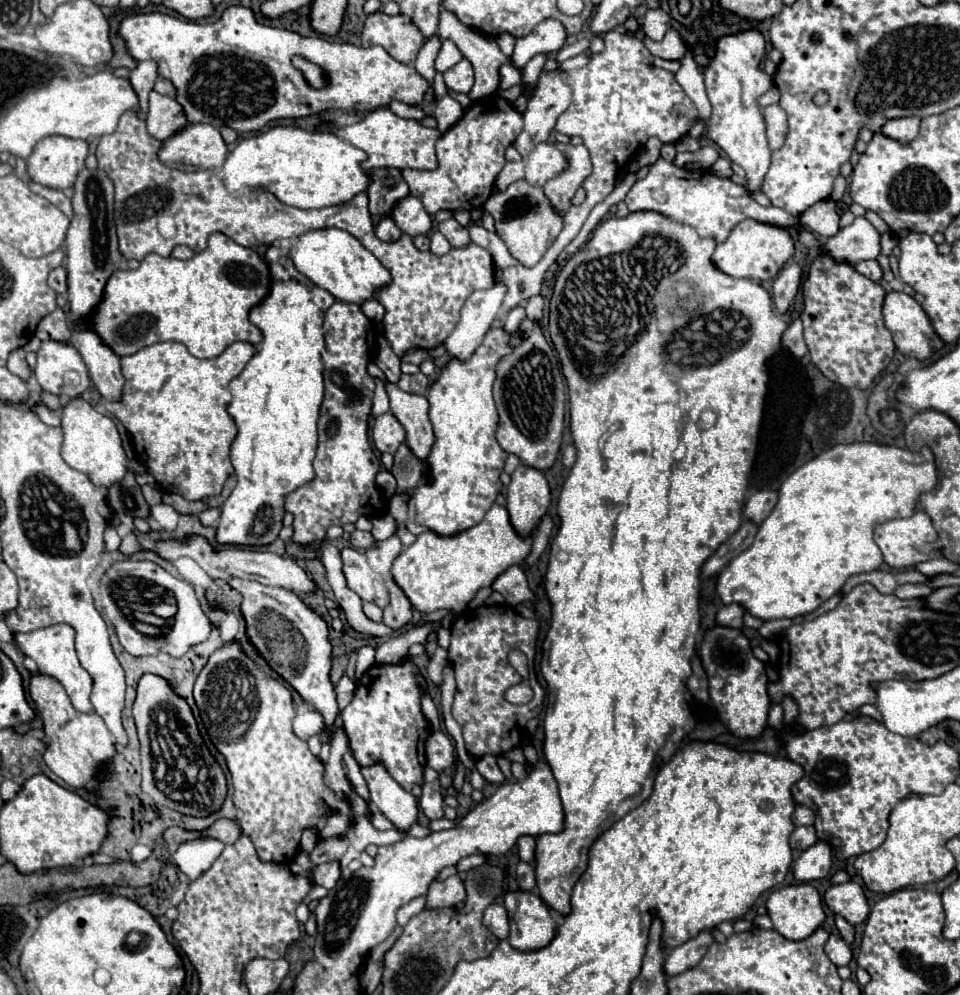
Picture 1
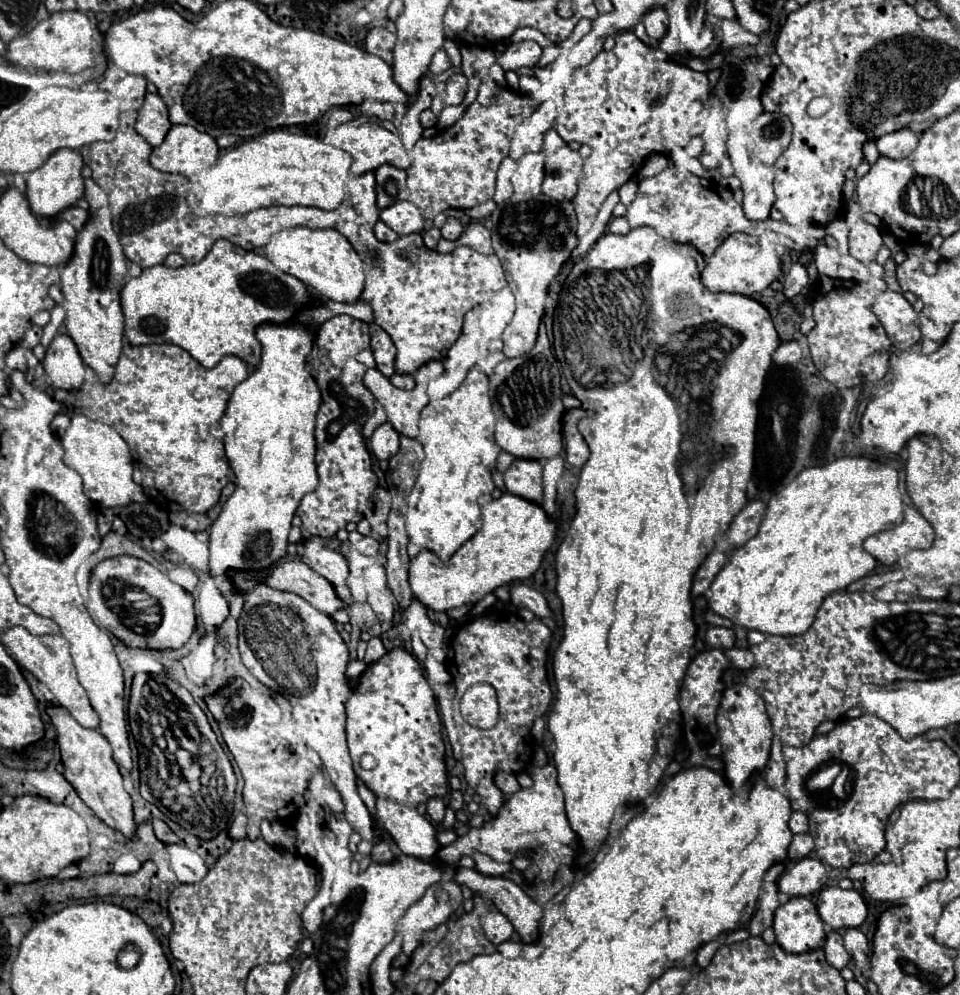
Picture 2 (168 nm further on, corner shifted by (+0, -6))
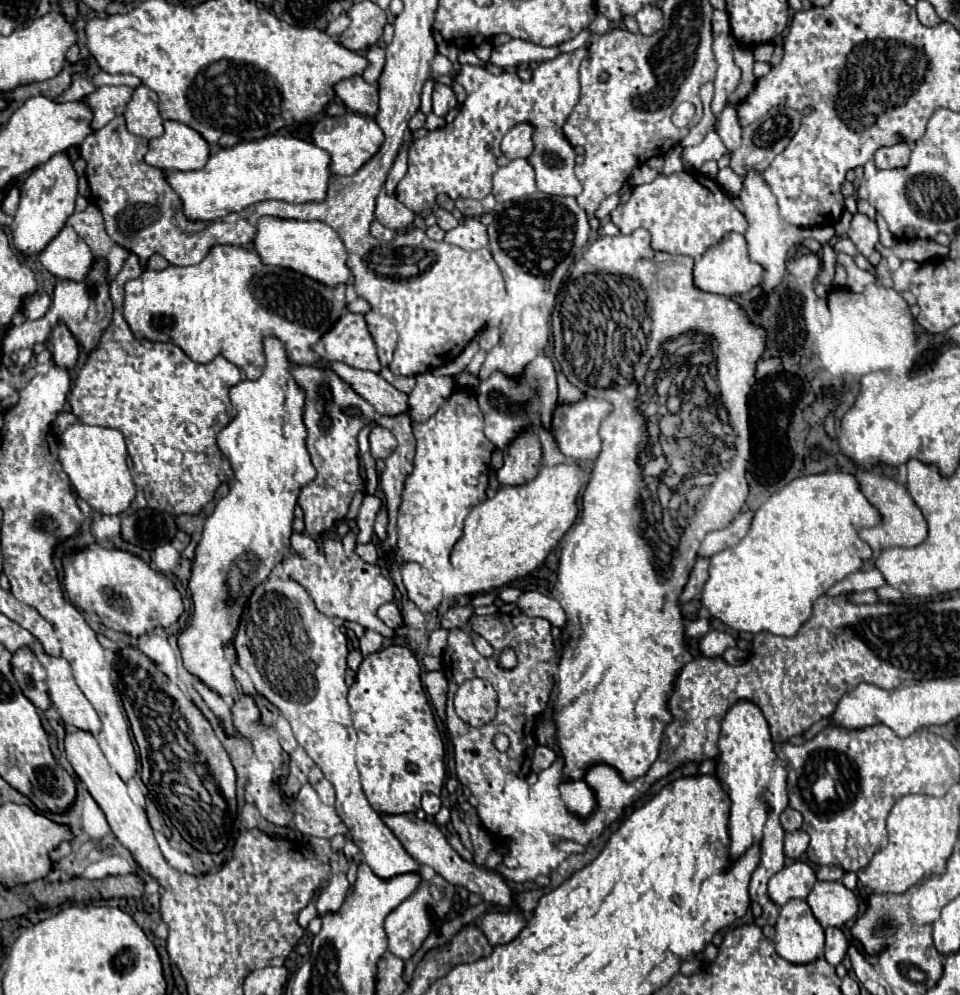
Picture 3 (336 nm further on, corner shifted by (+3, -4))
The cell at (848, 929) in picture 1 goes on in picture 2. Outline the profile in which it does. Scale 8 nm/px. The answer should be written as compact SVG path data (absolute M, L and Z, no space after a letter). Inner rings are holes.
M848 927L844 935L844 947L852 955L852 959L864 967L864 975L870 977L870 965L868 965L868 939L862 931L856 927Z

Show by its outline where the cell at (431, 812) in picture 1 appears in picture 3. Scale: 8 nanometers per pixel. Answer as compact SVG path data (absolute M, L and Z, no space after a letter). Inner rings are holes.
M425 793L425 797L423 797L423 811L425 811L429 817L433 817L433 815L440 810L441 805L442 801L439 796Z

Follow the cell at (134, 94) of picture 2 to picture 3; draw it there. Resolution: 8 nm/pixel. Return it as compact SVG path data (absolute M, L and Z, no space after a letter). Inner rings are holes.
M119 85L119 87L99 87L93 95L85 97L85 101L93 109L93 129L105 127L113 117L123 115L127 109L127 103L133 97L131 87Z

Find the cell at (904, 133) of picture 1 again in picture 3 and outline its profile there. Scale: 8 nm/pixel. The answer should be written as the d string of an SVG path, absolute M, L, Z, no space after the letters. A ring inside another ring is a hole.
M899 141L889 147L881 147L875 151L875 163L877 169L893 169L893 167L905 167L909 163L911 145L905 141Z

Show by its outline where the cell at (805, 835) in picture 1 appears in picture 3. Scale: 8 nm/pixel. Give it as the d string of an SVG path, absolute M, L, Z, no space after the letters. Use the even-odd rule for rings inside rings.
M803 829L793 831L793 833L785 833L785 855L789 859L803 857L807 847L809 847L809 835Z

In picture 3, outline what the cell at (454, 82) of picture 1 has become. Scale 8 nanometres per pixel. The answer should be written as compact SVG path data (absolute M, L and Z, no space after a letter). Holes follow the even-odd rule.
M435 83L433 89L433 113L439 117L445 117L449 113L449 109L453 109L457 105L457 95L451 89L451 85L443 85L443 83Z

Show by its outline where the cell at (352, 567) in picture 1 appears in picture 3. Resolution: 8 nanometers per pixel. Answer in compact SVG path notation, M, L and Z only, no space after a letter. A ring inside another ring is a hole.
M385 603L385 605L381 605L381 607L377 609L377 615L379 615L379 619L381 619L387 627L391 627L391 629L403 625L401 613L399 613L399 609L397 609L395 603Z

